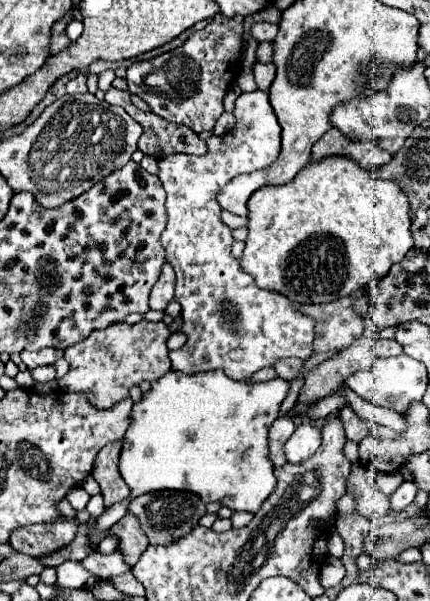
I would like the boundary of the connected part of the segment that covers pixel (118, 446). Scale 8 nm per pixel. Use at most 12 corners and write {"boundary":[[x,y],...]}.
{"boundary":[[122,442],[104,446],[92,476],[106,506],[126,500],[130,488],[120,478]]}

